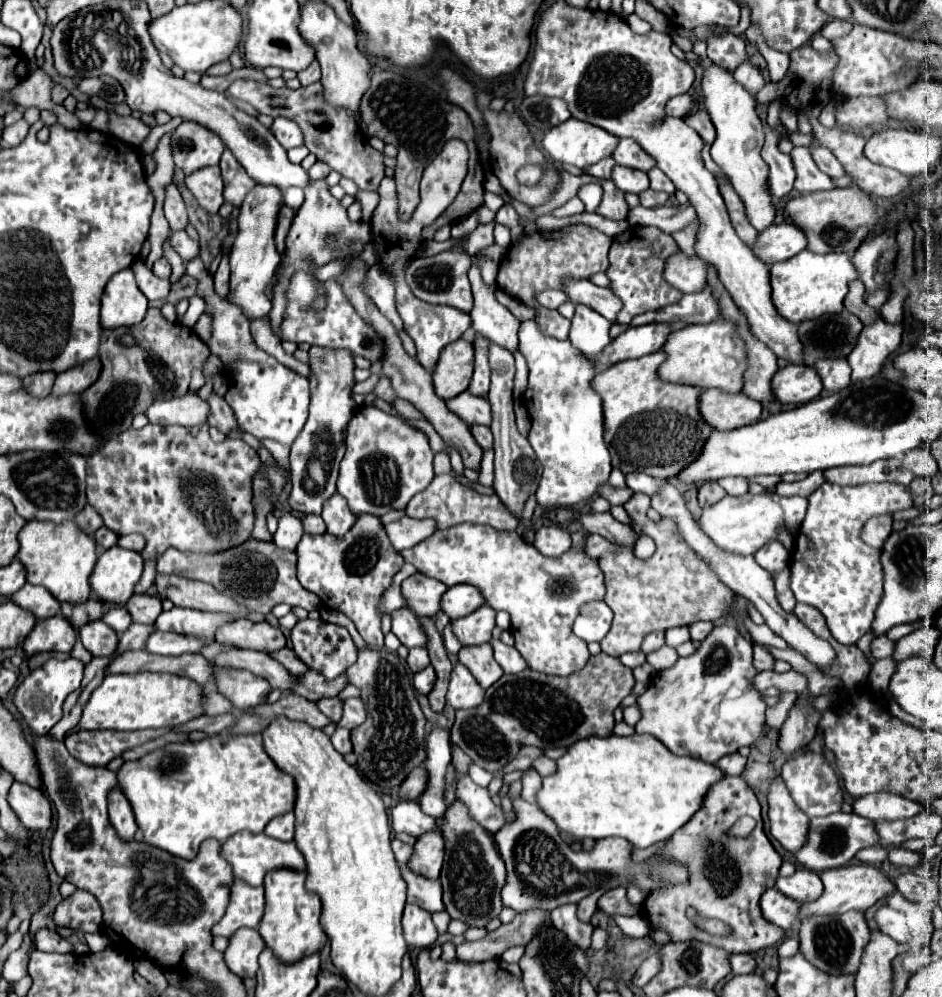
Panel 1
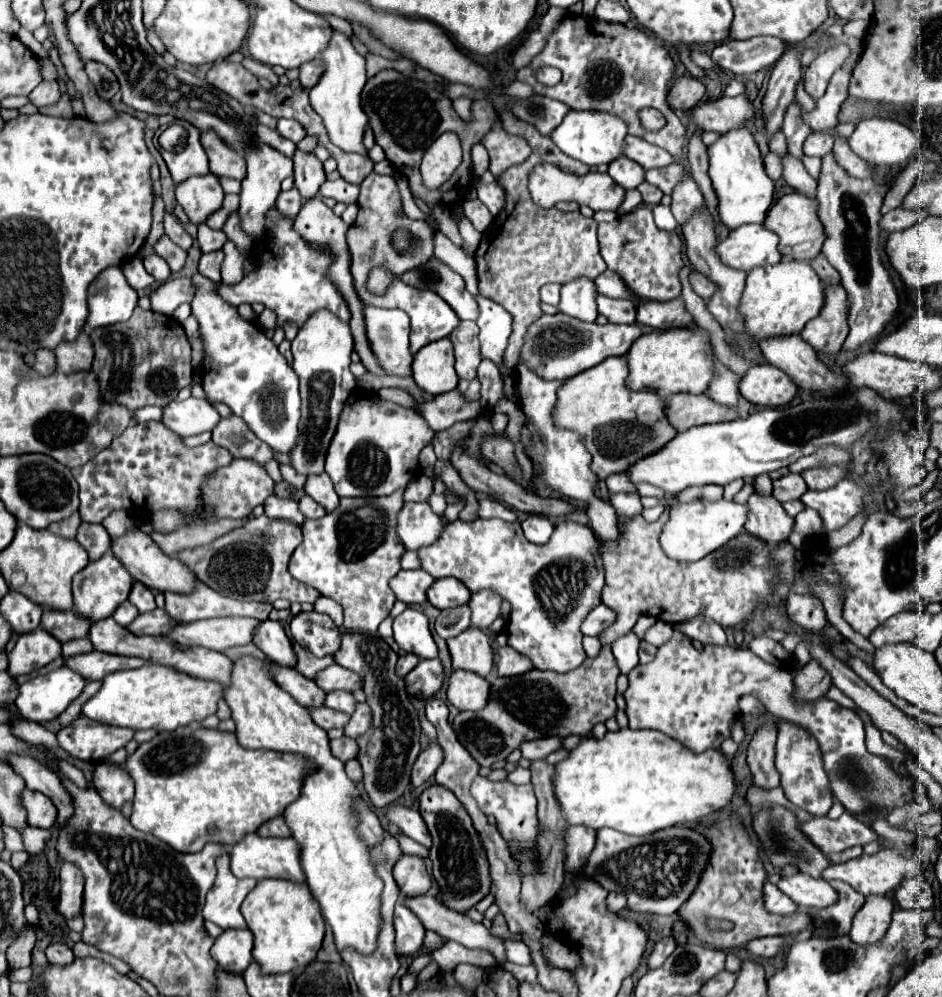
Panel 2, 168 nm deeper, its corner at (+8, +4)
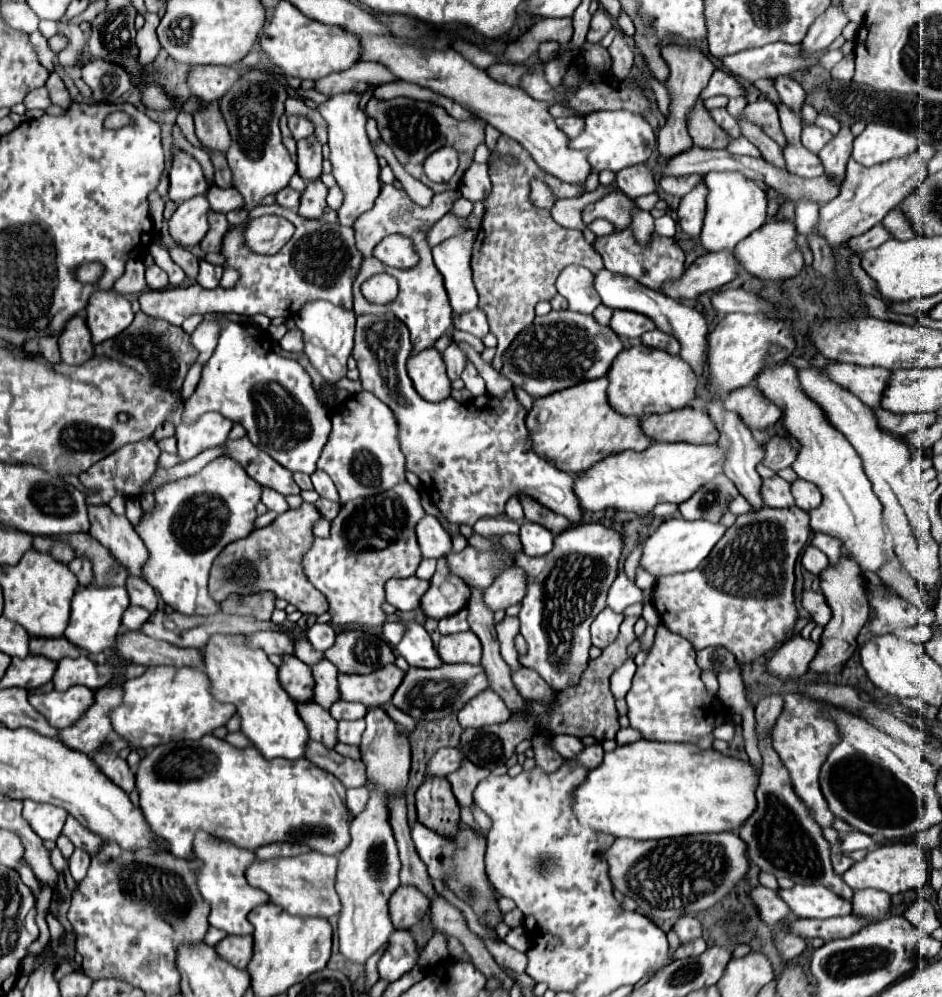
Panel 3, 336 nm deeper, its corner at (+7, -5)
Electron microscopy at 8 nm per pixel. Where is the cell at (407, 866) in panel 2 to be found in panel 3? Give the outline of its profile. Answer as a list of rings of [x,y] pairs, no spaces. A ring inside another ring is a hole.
[[[398,887],[388,901],[388,909],[394,929],[412,929],[428,913],[428,901],[418,889]]]

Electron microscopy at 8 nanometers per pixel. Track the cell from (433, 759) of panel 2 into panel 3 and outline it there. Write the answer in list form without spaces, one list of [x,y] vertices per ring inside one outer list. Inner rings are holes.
[[[450,747],[440,749],[440,751],[432,757],[432,761],[428,763],[428,773],[442,775],[442,777],[444,777],[444,775],[450,775],[450,773],[454,773],[456,769],[460,769],[462,761],[464,761],[464,755],[462,755],[460,749],[450,749]]]

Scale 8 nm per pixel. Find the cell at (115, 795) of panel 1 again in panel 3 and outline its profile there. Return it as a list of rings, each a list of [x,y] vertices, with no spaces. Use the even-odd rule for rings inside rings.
[[[98,751],[98,753],[94,753],[92,759],[126,793],[130,793],[134,789],[134,773],[130,771],[128,763],[122,757],[118,757],[116,753],[110,753],[110,751]]]

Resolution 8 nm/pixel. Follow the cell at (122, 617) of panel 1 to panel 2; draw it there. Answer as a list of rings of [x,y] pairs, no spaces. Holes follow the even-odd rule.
[[[123,602],[115,612],[113,612],[113,618],[117,620],[117,624],[121,624],[121,626],[127,626],[129,622],[133,622],[135,620],[135,616],[137,616],[139,612],[137,612],[137,608],[133,608],[133,604],[131,602]]]

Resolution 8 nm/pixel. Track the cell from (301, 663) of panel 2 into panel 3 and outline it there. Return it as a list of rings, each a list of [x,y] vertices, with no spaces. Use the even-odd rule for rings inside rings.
[[[322,659],[320,663],[312,665],[312,673],[314,673],[314,701],[318,705],[322,705],[324,709],[330,709],[332,703],[336,703],[340,699],[340,691],[338,691],[338,671],[336,667]]]

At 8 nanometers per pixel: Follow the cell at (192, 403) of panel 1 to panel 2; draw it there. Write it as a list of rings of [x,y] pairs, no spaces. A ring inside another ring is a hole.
[[[187,398],[183,402],[171,402],[163,408],[163,424],[173,430],[179,436],[193,436],[193,434],[201,434],[201,432],[211,432],[213,426],[217,426],[217,420],[221,416],[217,414],[217,410],[205,402],[205,400],[197,400],[197,398]]]

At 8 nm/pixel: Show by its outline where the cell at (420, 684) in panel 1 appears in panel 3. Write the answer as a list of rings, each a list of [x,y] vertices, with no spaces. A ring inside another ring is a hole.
[[[454,663],[454,665],[440,665],[436,669],[410,667],[392,697],[392,705],[402,709],[404,713],[408,713],[414,719],[440,721],[452,713],[458,713],[462,709],[462,705],[466,705],[472,697],[480,695],[486,689],[488,689],[486,671],[482,665]]]

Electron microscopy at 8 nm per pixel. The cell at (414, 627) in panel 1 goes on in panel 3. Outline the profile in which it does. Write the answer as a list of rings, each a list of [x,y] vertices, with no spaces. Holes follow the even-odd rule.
[[[406,623],[408,629],[402,637],[402,641],[396,645],[398,655],[402,655],[408,665],[412,667],[438,667],[442,665],[442,659],[438,657],[438,651],[434,649],[434,643],[428,635],[428,631],[418,623]]]

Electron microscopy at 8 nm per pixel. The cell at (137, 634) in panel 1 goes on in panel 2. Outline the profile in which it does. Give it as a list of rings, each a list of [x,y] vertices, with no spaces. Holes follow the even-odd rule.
[[[155,608],[153,612],[147,614],[139,614],[129,626],[127,630],[135,636],[161,636],[165,632],[169,632],[169,628],[173,628],[173,620],[169,620],[169,616],[165,616],[165,610]]]

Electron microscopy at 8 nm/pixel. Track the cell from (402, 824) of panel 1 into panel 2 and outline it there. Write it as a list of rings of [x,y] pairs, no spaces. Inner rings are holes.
[[[391,804],[387,808],[387,820],[393,824],[401,834],[417,840],[425,848],[431,848],[431,836],[427,832],[427,826],[415,808],[407,808],[401,804]]]

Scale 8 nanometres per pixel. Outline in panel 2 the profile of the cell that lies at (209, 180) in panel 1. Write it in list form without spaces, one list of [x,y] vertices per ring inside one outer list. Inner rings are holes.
[[[213,174],[187,178],[177,186],[175,194],[193,224],[203,224],[223,202],[223,188]]]

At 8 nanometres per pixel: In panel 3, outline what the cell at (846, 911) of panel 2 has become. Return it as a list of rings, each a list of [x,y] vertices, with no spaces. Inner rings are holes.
[[[764,737],[758,741],[758,749],[762,753],[762,775],[760,787],[756,791],[758,809],[754,815],[740,827],[740,837],[748,845],[748,857],[754,865],[762,871],[772,873],[774,877],[790,877],[794,883],[814,883],[824,885],[850,901],[852,889],[842,881],[838,873],[834,873],[830,863],[830,843],[824,839],[820,825],[814,821],[810,811],[798,799],[796,791],[792,789],[790,775],[782,765],[778,753],[772,747],[772,739]]]

